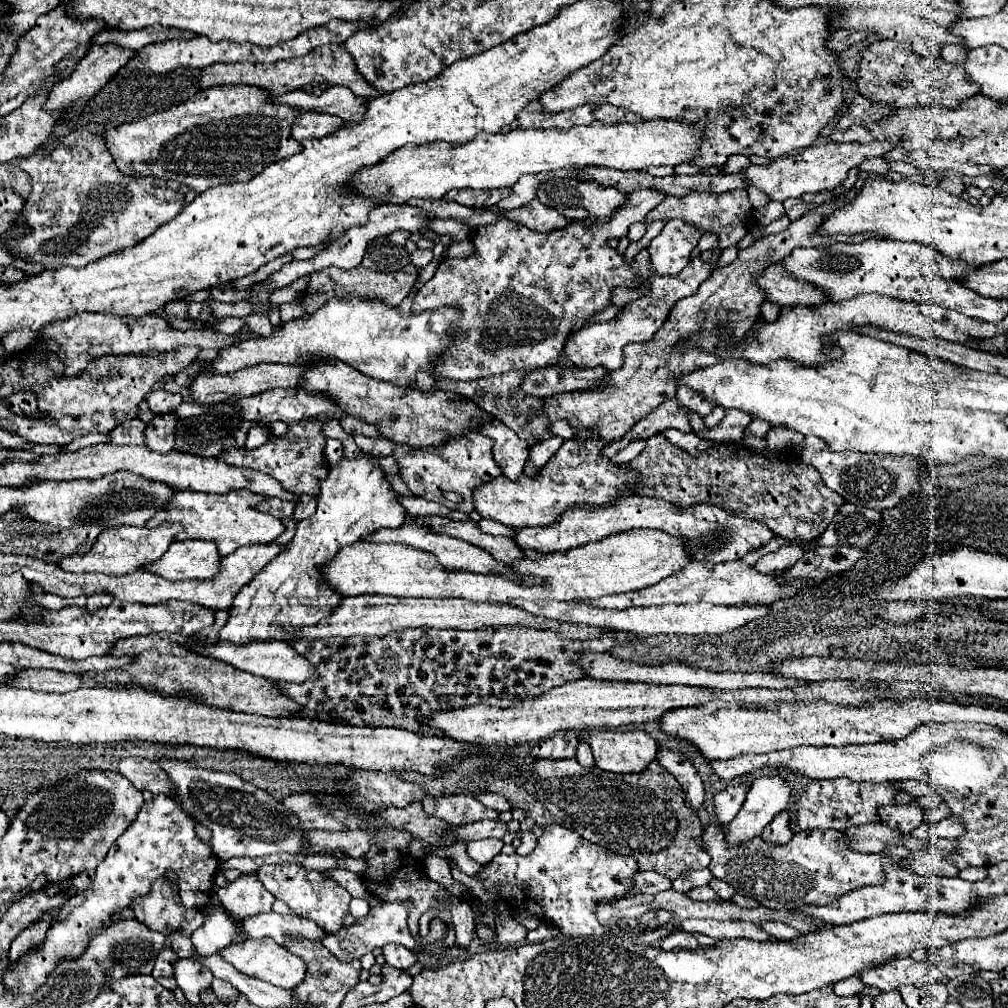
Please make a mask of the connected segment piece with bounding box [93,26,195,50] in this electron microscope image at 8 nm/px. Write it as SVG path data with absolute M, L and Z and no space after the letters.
M147 26L147 28L141 28L141 30L131 30L131 32L121 32L121 30L107 30L105 32L99 32L99 36L95 36L93 44L107 44L107 42L113 42L117 46L123 46L123 48L131 48L131 50L141 50L145 48L147 44L153 44L153 42L165 42L169 38L183 38L183 40L191 40L195 38L195 34L187 34L187 32L181 32L181 30L171 30L171 28L161 28L161 26Z

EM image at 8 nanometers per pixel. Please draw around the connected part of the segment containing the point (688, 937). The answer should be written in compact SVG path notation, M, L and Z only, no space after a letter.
M677 930L677 932L671 932L667 938L661 940L661 948L663 950L677 950L677 948L697 948L699 942L697 938L691 934L691 932L683 932L683 930Z

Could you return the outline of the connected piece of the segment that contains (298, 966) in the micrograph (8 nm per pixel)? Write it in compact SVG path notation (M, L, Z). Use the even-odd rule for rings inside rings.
M261 938L261 940L243 940L243 942L235 942L235 944L229 944L227 948L219 950L219 954L229 962L233 964L239 972L251 976L251 978L259 978L263 982L269 982L273 986L279 986L279 988L295 988L297 984L301 984L301 980L305 978L305 964L299 956L291 954L287 948L279 946L275 940L269 940L269 938Z

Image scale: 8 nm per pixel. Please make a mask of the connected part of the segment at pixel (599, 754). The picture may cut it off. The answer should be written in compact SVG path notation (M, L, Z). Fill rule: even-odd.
M641 728L583 730L581 738L591 746L597 766L607 772L641 772L657 752L655 740Z

